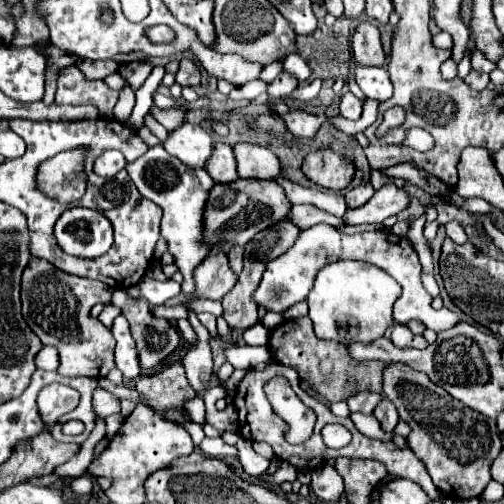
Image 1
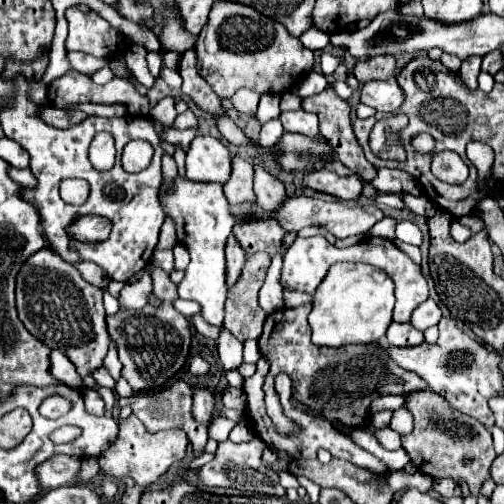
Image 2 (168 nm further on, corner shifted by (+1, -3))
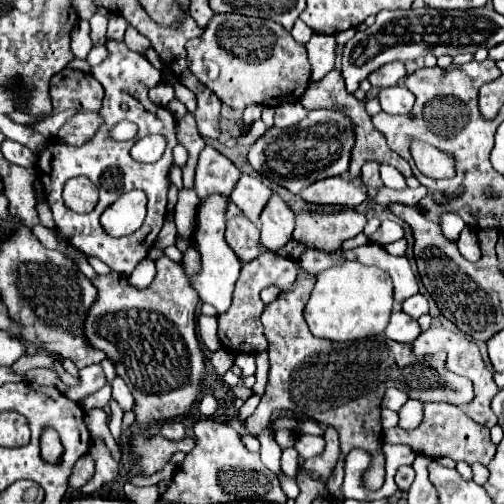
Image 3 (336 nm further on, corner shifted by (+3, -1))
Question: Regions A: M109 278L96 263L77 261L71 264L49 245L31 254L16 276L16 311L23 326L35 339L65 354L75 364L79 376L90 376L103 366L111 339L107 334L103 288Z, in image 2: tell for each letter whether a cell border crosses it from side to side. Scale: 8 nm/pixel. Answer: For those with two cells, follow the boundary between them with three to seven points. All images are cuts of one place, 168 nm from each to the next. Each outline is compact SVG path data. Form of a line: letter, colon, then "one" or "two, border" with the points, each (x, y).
A: two, border (74, 264), (74, 268), (88, 282), (102, 288)

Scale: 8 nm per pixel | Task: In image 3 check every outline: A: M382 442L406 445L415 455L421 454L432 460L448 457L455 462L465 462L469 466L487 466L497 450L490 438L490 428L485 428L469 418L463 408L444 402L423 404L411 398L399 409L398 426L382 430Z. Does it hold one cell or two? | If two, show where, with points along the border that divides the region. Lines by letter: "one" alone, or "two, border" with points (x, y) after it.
A: two, border (424, 404), (421, 419), (416, 426), (410, 429), (397, 427)

